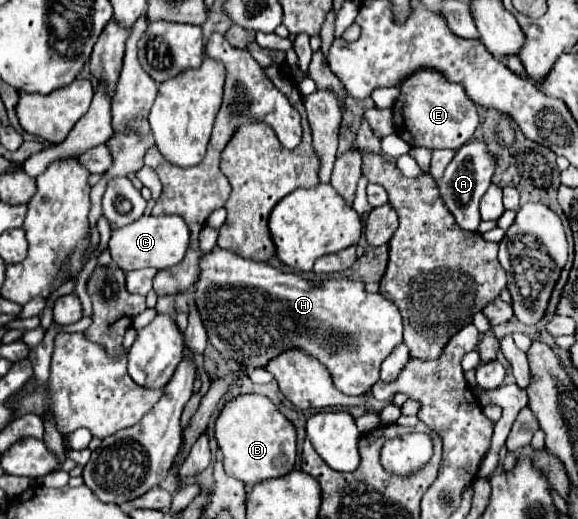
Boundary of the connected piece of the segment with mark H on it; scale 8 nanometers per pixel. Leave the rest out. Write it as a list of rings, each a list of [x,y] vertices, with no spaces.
[[[214,248],[200,258],[200,278],[196,282],[196,306],[212,346],[232,362],[246,366],[266,366],[286,350],[302,350],[320,360],[332,374],[334,384],[348,396],[366,394],[376,382],[382,360],[402,340],[402,316],[394,302],[382,294],[370,294],[364,282],[350,278],[306,280],[292,272],[280,272],[268,264],[246,260],[228,250]]]

